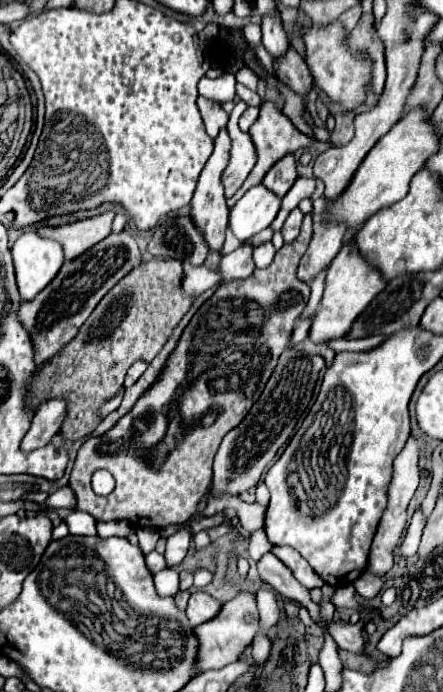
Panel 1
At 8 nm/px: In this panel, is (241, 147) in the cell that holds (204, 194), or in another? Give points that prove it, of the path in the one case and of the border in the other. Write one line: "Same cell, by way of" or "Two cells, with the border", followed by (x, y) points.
Two cells, with the border (227, 129), (231, 140), (231, 150), (229, 162), (221, 175), (221, 183), (224, 189), (224, 196), (228, 200)

